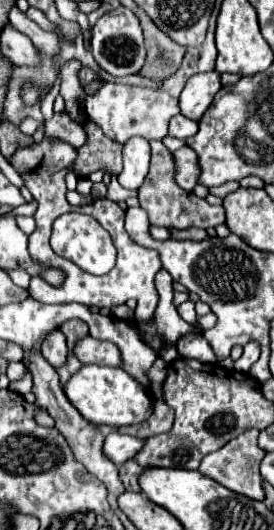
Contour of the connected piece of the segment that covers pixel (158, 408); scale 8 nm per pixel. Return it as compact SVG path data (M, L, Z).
M161 399L153 403L153 415L143 423L143 425L129 425L129 427L119 427L121 433L125 435L135 435L135 437L153 437L159 433L167 433L173 427L173 409L167 407Z

